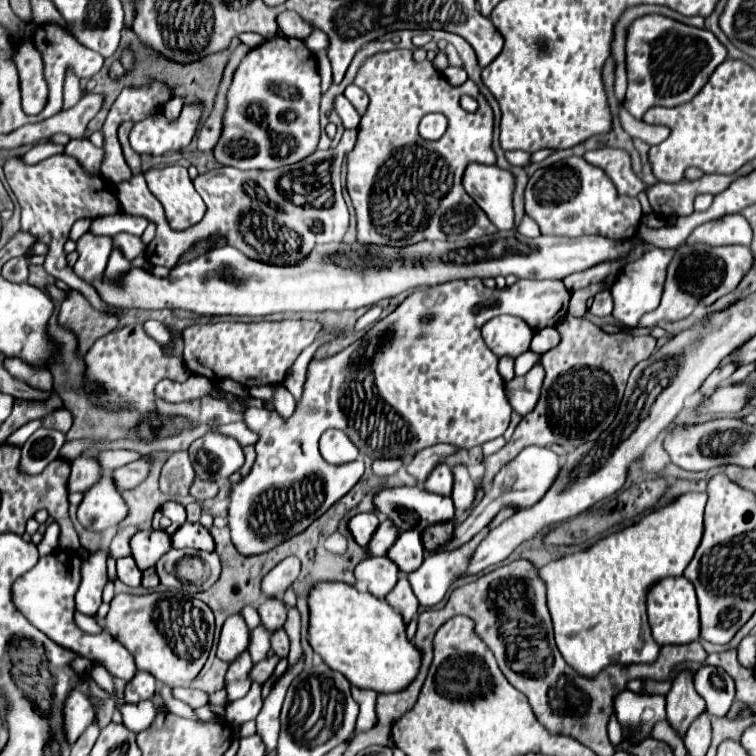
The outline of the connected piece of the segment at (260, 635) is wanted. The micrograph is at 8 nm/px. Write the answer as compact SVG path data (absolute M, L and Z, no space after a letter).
M257 626L257 628L251 632L249 652L251 652L253 664L257 664L259 660L265 660L265 658L267 658L267 652L271 650L269 636L271 636L271 632L267 632L267 628L263 628L263 626Z

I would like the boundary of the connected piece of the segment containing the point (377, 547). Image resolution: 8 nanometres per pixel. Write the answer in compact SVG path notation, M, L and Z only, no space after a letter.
M385 520L379 524L367 550L373 556L383 556L383 554L387 554L387 548L391 548L391 544L395 544L395 536L399 536L399 530L395 528L395 524L391 524L391 520Z

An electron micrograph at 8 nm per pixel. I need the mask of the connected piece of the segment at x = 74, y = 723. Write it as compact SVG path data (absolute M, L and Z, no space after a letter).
M73 690L65 702L65 730L69 742L73 744L93 720L95 720L95 712L91 702L83 692Z

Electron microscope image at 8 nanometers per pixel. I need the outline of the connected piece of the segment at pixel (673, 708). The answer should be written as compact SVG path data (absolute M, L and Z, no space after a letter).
M681 670L667 694L667 720L679 734L685 734L689 724L705 710L705 700L695 692L693 676L693 670Z

